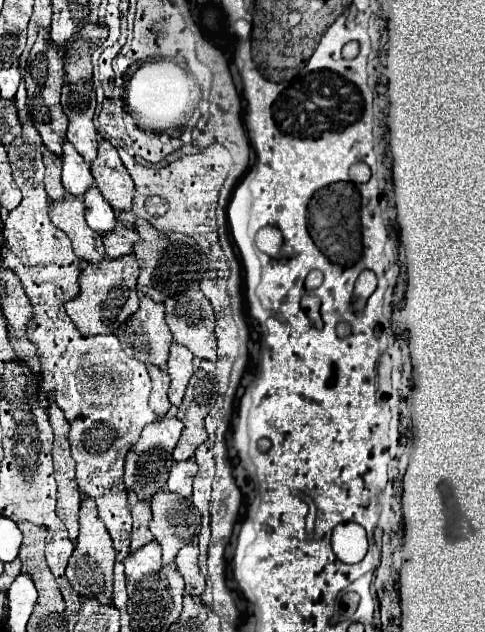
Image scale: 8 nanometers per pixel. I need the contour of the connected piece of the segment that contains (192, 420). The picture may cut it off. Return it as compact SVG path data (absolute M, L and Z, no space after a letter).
M198 369L190 377L182 405L178 407L178 419L184 423L184 431L172 453L176 461L190 459L198 445L208 439L208 433L204 429L204 417L210 413L216 399L218 381L210 373Z

